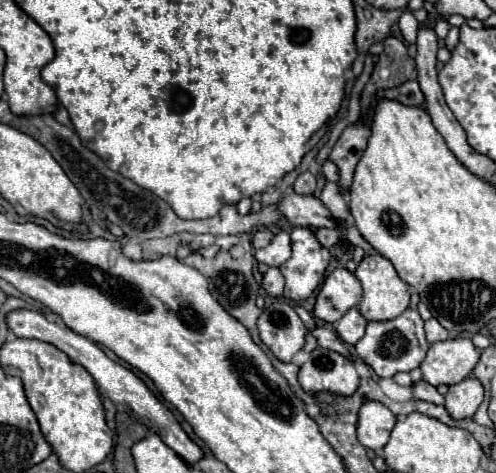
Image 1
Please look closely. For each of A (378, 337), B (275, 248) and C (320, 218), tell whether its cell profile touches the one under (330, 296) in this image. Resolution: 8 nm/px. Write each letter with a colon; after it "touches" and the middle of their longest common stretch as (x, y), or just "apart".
A: apart
B: apart
C: apart

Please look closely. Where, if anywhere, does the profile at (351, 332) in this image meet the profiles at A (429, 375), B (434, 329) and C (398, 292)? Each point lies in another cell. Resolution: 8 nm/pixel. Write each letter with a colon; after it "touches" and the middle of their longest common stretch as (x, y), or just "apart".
A: apart
B: apart
C: touches (362, 314)

